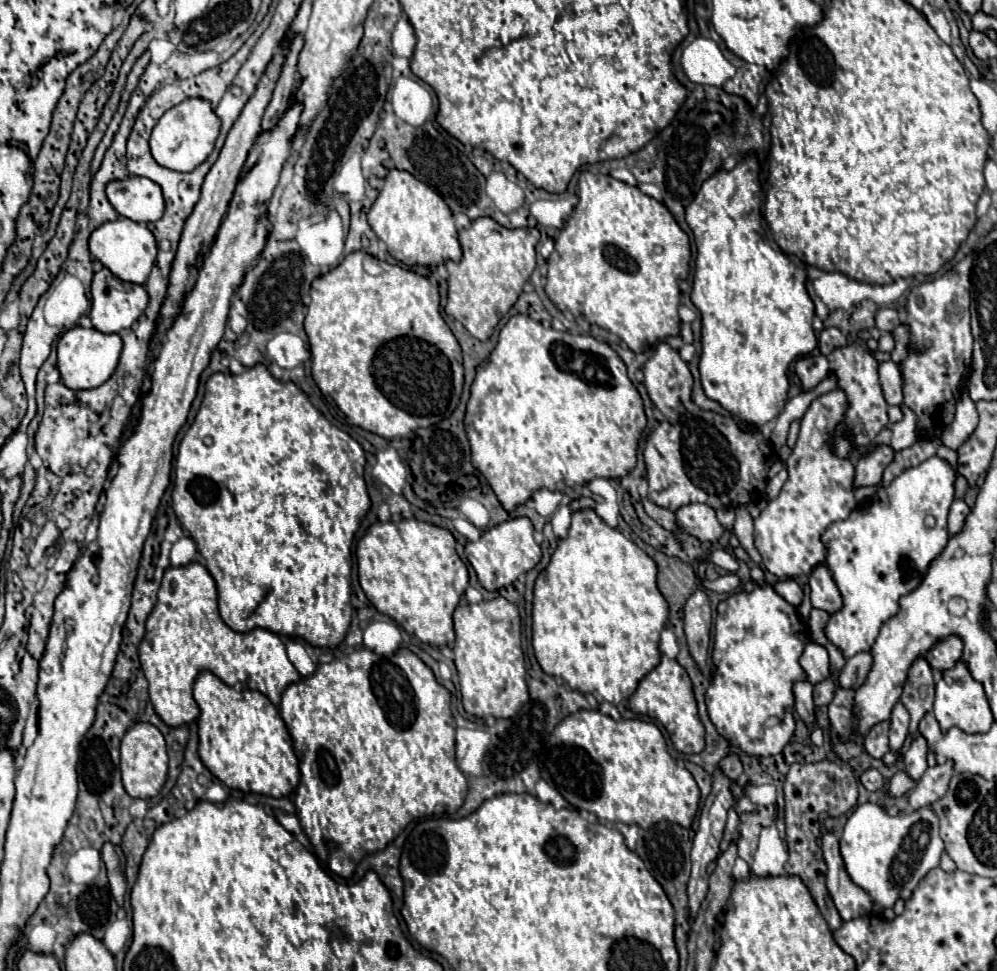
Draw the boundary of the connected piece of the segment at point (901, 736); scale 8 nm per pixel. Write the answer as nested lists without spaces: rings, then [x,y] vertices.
[[[897,702],[891,714],[891,730],[889,730],[889,750],[899,752],[905,744],[909,732],[909,712],[905,712],[905,706]]]

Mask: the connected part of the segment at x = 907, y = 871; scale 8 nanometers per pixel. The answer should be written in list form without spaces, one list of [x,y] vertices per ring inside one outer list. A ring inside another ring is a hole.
[[[865,802],[851,814],[851,818],[847,820],[843,834],[841,834],[841,856],[843,856],[847,874],[851,876],[851,880],[857,886],[861,886],[875,900],[875,908],[873,908],[875,912],[881,912],[883,908],[891,908],[899,896],[905,900],[911,896],[911,892],[915,890],[919,880],[931,868],[939,866],[939,856],[941,856],[939,846],[943,852],[943,840],[939,840],[939,820],[937,820],[935,812],[931,810],[931,806],[911,810],[911,812],[899,812],[895,816],[891,816],[879,804]]]

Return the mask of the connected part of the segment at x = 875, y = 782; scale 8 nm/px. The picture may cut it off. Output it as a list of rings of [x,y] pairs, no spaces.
[[[877,768],[865,770],[865,772],[859,776],[859,782],[861,782],[867,790],[871,790],[871,792],[877,792],[877,790],[883,788],[883,776],[881,776],[881,772],[879,772]]]

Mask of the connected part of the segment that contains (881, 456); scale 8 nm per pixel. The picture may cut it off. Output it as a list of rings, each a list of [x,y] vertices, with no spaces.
[[[877,444],[871,452],[861,456],[855,464],[855,486],[877,486],[881,482],[883,470],[891,464],[895,452],[887,444]]]

